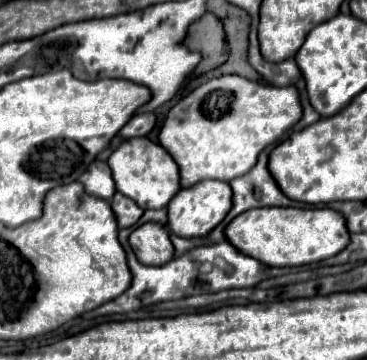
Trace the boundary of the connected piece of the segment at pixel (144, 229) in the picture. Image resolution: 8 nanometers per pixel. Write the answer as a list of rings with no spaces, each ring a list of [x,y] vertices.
[[[144,223],[136,227],[130,233],[128,243],[136,259],[144,265],[162,265],[174,257],[170,231],[160,223]]]

